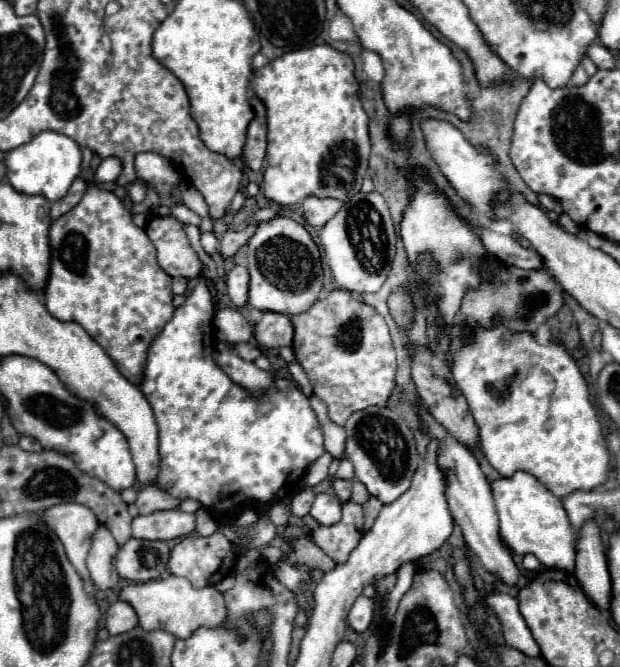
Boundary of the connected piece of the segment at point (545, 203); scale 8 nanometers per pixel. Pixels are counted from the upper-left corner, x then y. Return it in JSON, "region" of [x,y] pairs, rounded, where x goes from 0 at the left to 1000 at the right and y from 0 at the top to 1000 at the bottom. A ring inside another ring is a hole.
{"region":[[[869,292],[869,304],[873,304],[873,313],[879,313],[879,316],[895,316],[895,319],[908,319],[908,313],[905,313],[905,304],[898,301],[898,298],[892,298],[892,295],[885,295],[885,292]]]}

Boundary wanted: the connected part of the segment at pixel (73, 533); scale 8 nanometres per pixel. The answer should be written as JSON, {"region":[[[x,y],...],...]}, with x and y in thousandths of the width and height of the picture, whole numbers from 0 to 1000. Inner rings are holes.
{"region":[[[98,754],[73,763],[69,775],[102,814],[115,847],[137,868],[137,874],[144,874],[137,835],[147,820],[147,796],[160,790],[160,781],[153,778],[153,772],[147,772],[147,763],[127,754]]]}

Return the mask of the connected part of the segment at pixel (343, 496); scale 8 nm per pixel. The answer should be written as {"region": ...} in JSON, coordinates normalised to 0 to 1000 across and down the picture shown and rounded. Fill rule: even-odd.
{"region":[[[540,718],[537,721],[537,736],[540,736],[540,742],[556,754],[556,751],[563,751],[563,745],[566,745],[566,730],[569,730],[569,721],[566,718]]]}

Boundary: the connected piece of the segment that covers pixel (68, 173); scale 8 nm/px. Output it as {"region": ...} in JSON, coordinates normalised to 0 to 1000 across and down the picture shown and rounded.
{"region":[[[66,196],[47,214],[8,229],[5,244],[11,247],[11,271],[27,286],[44,292],[69,292],[79,301],[89,301],[108,292],[115,274],[127,265],[134,235],[131,220],[115,205],[92,196]]]}

